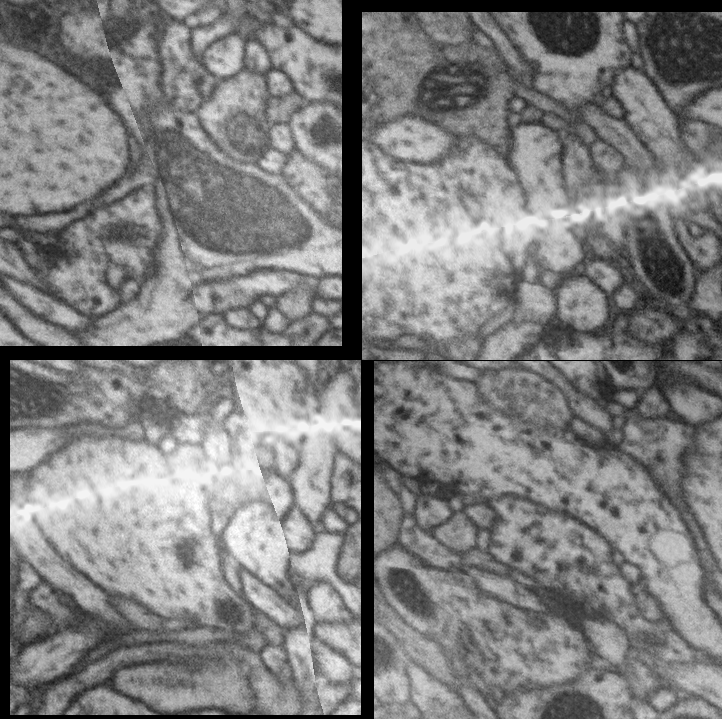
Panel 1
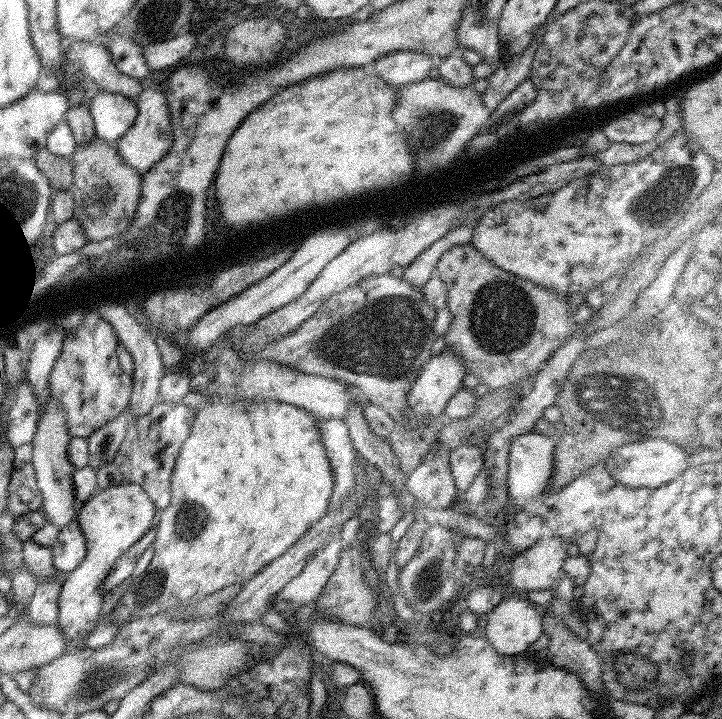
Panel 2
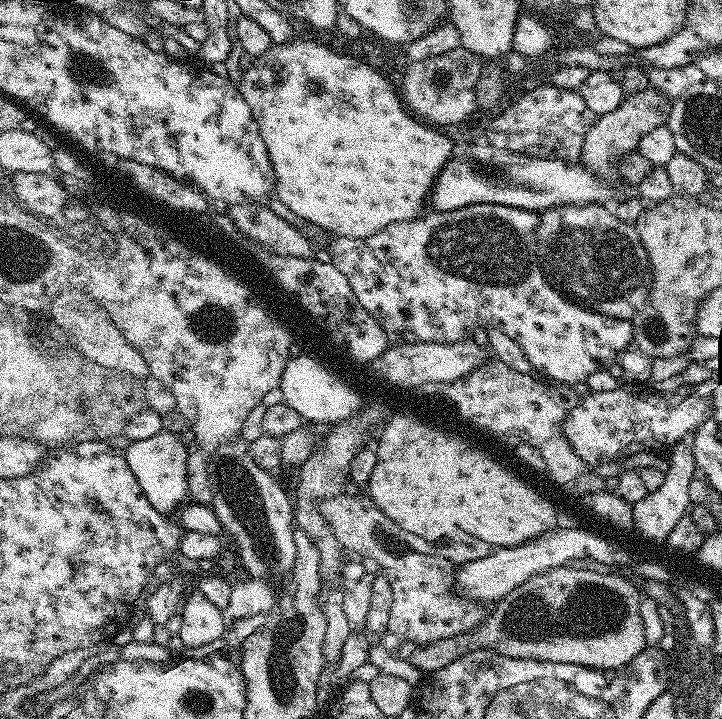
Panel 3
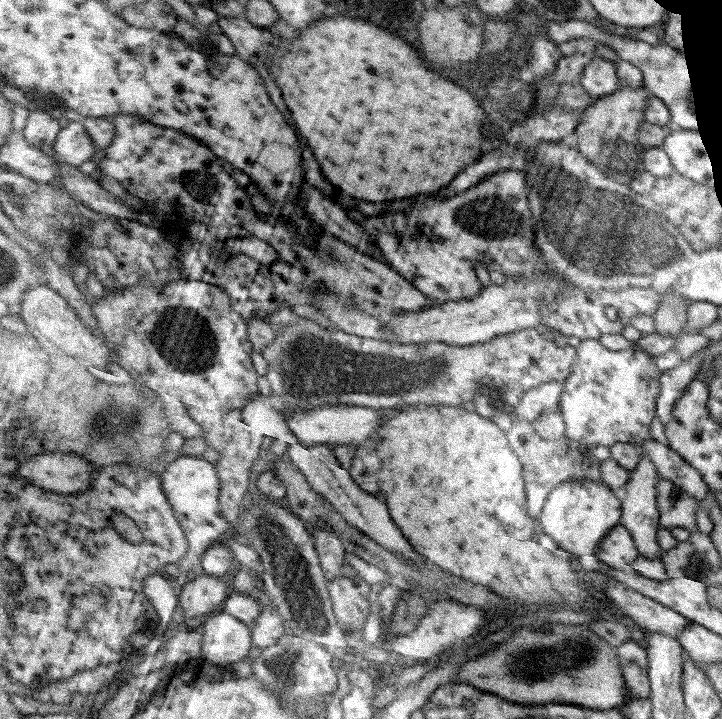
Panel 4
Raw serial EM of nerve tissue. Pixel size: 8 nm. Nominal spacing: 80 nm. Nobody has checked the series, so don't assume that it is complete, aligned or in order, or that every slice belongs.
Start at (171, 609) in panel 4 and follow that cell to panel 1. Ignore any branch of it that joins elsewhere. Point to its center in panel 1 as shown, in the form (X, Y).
(537, 153)

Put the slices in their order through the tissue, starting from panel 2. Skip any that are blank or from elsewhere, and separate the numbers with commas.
2, 1, 4, 3

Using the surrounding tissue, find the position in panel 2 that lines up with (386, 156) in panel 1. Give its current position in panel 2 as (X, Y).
(690, 477)

